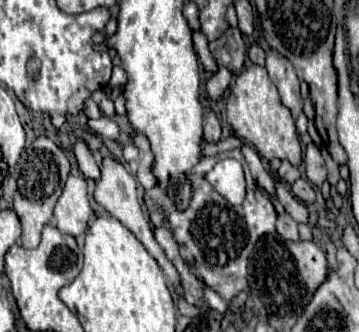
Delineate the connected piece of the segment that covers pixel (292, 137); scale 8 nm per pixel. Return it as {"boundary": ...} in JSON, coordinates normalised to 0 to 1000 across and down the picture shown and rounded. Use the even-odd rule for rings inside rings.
{"boundary":[[[694,193],[655,241],[655,259],[643,265],[643,283],[632,295],[632,361],[649,380],[655,404],[705,440],[727,476],[738,482],[805,482],[816,500],[838,494],[838,440],[833,410],[816,373],[816,355],[805,331],[783,313],[772,259],[749,241],[744,211],[733,199]]]}

